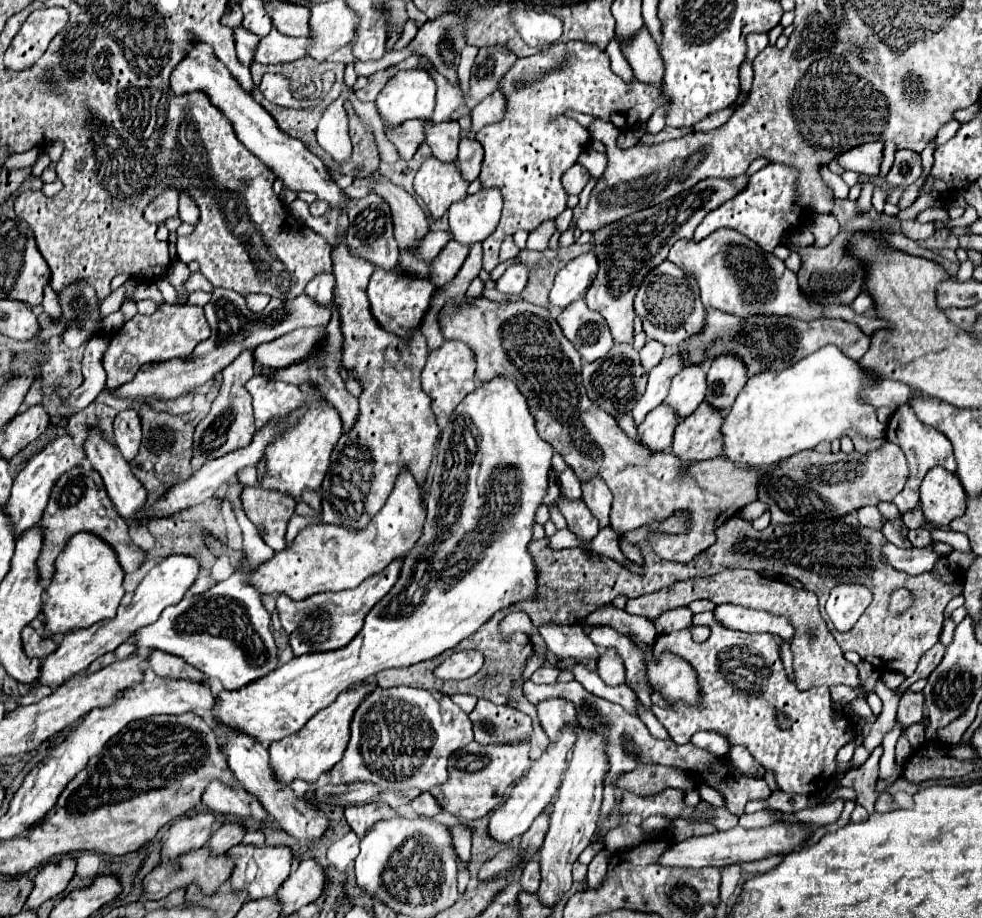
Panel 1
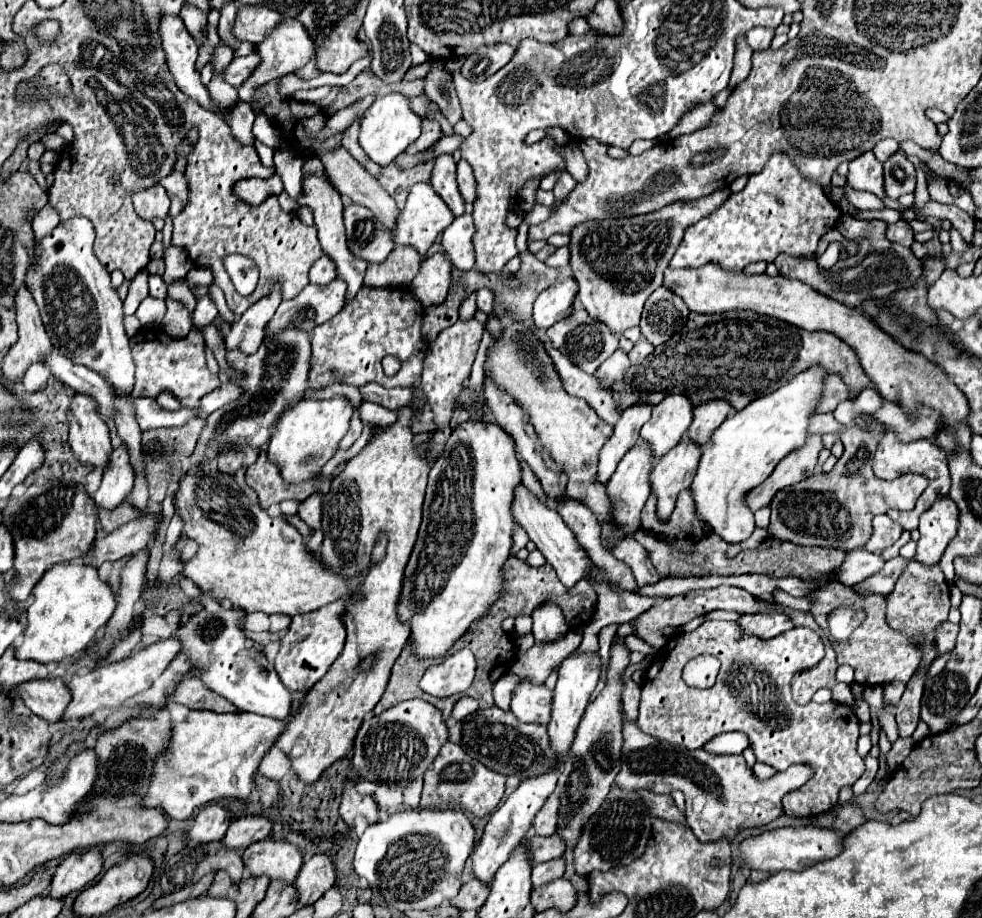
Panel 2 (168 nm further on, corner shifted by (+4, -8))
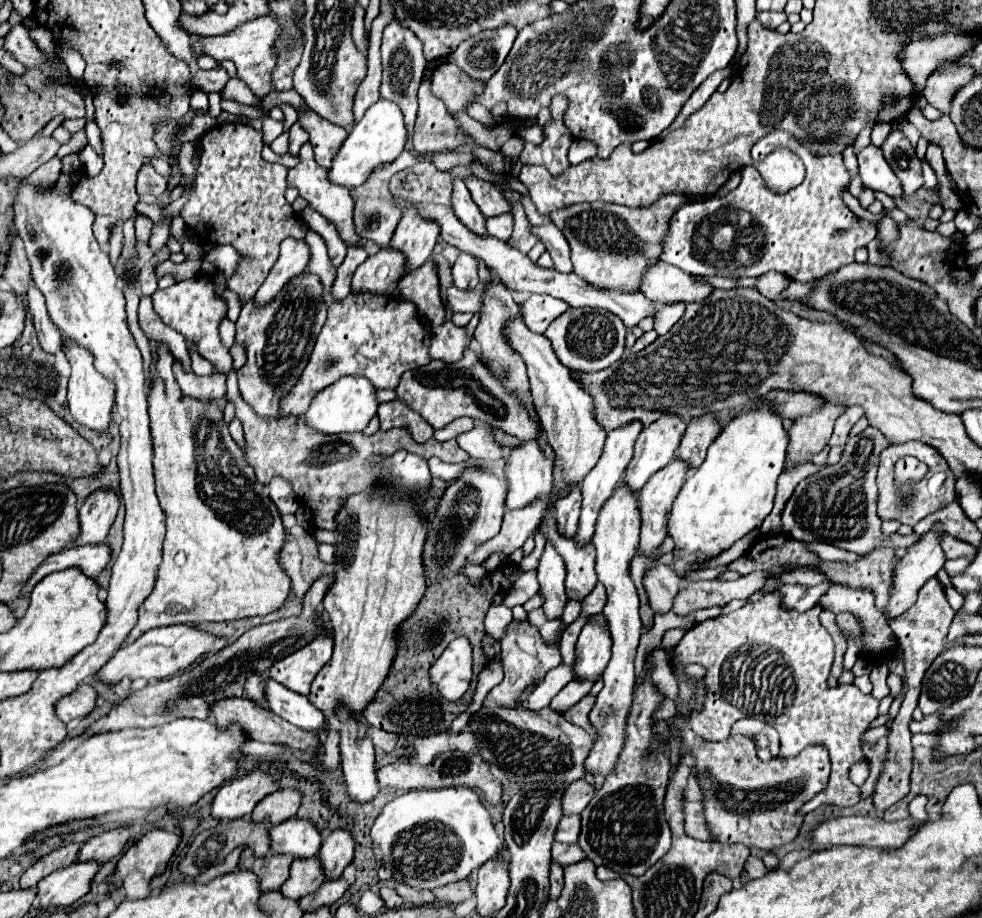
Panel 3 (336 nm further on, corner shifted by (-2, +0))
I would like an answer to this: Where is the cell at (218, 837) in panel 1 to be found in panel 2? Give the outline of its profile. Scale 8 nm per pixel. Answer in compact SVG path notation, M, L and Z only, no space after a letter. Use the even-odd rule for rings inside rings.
M246 815L230 823L228 833L224 835L224 845L228 849L238 849L244 851L248 845L262 841L270 835L272 831L272 821L264 815Z

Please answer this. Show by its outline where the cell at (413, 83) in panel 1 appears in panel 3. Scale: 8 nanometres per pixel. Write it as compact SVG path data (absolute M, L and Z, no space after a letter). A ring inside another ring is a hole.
M378 99L374 105L368 107L362 121L356 123L354 129L350 131L350 135L346 137L342 149L338 151L338 155L332 161L328 179L332 183L344 185L344 187L362 185L376 165L394 161L404 151L406 141L408 141L408 127L404 123L400 105L394 101L388 101L388 99Z

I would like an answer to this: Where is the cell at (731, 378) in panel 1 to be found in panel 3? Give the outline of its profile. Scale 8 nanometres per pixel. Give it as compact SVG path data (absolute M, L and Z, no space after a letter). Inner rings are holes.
M714 413L692 419L680 441L680 447L676 449L676 457L690 463L690 467L698 467L704 461L710 443L718 437L720 429L722 423L716 419Z

